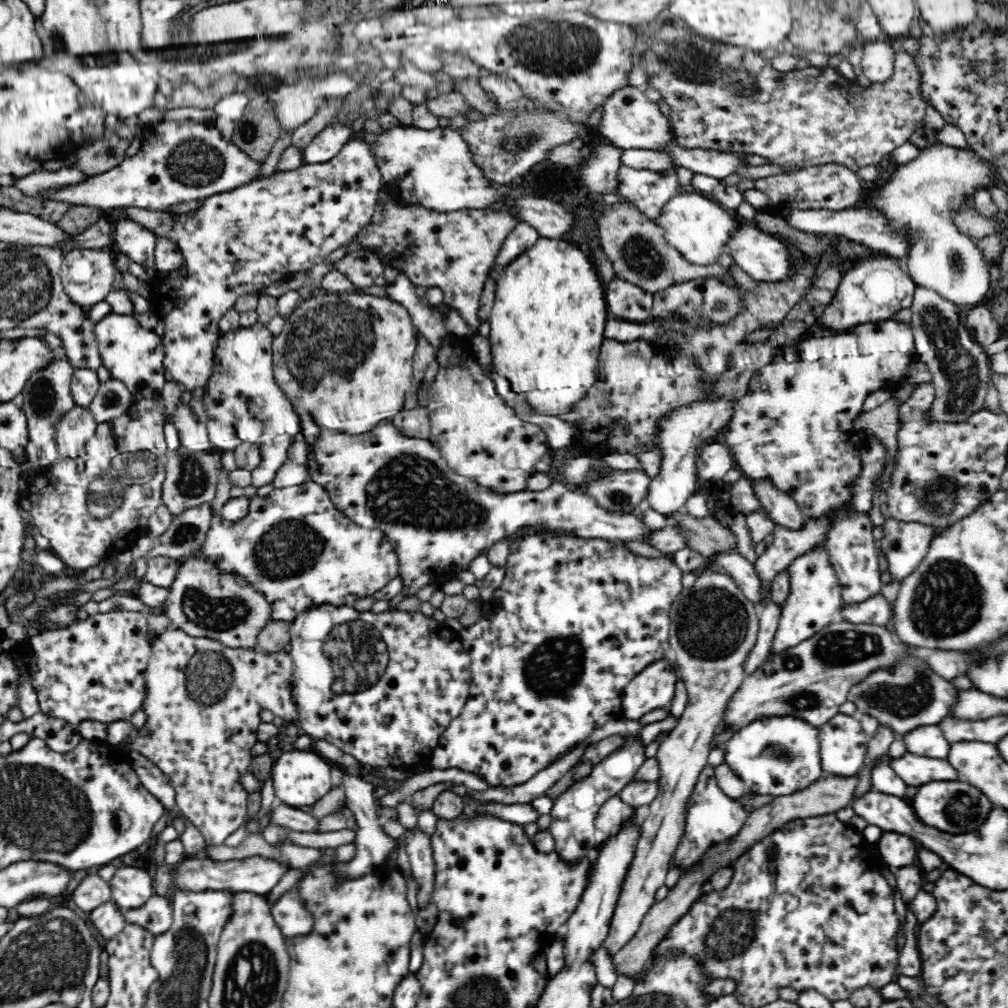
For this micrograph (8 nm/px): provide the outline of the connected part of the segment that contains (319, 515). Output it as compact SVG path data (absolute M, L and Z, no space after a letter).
M306 480L288 488L276 488L267 497L252 496L248 515L238 522L213 515L206 540L197 552L214 561L222 571L242 575L272 605L272 619L290 623L300 611L315 604L332 603L352 606L356 598L371 596L376 590L399 577L396 546L378 529L358 526L342 515L330 502L320 484Z

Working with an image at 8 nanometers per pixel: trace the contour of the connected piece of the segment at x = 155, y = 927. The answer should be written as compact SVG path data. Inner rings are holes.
M154 893L142 908L123 910L127 923L136 923L152 934L159 935L172 928L173 903L170 895Z

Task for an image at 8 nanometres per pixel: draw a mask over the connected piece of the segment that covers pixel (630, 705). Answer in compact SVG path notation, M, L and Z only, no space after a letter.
M667 657L652 662L626 685L622 697L624 719L639 721L651 710L669 708L676 684L672 660Z

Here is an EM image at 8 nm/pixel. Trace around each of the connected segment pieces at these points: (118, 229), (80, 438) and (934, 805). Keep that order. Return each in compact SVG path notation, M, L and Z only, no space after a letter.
M130 218L113 220L112 244L134 262L145 268L154 268L156 234Z
M75 404L58 419L53 436L59 458L75 457L85 452L86 440L94 436L97 422L89 407Z
M944 780L922 784L912 802L914 802L912 808L914 808L916 816L926 826L952 834L974 832L982 826L994 807L990 799L977 786L960 780Z

